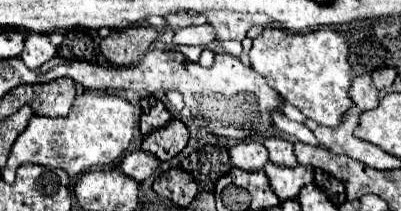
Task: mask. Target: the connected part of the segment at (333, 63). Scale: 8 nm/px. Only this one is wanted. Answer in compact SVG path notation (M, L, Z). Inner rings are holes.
M320 27L308 33L264 29L264 33L254 39L248 57L252 69L262 75L272 89L318 125L338 127L344 111L352 107L352 99L348 95L352 83L348 41L332 27Z

